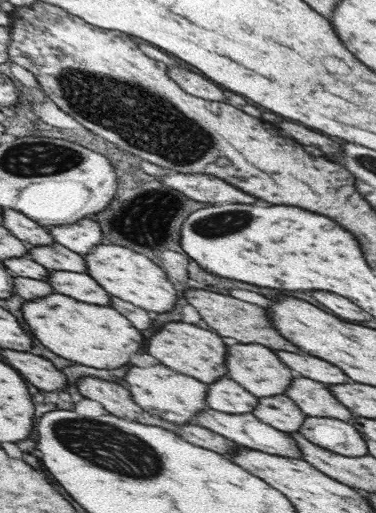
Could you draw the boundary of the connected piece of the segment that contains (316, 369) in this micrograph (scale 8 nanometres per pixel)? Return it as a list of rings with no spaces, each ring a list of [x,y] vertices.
[[[276,351],[280,361],[290,367],[292,371],[300,373],[302,377],[314,379],[318,383],[352,383],[338,367],[332,363],[326,363],[322,359],[316,359],[306,353],[290,353],[290,351]]]

